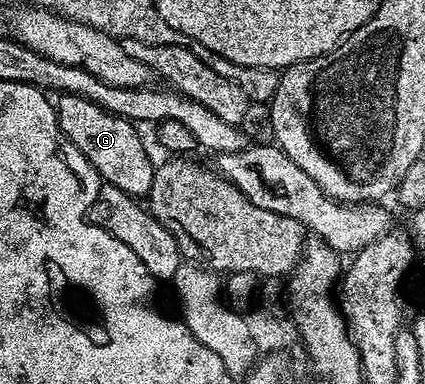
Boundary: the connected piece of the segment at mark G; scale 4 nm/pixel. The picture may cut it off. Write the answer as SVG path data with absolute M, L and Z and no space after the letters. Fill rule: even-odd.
M78 95L60 96L56 100L57 120L64 133L87 157L87 161L97 170L104 182L115 185L115 189L123 189L123 193L134 197L148 196L153 180L155 159L149 156L145 143L136 126L129 120L105 111L99 105L87 101Z

